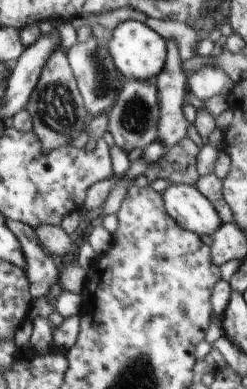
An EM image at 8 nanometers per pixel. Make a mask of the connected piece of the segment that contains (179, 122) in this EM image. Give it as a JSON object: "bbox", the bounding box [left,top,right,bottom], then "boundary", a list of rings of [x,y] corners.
{"bbox":[154,41,192,148],"boundary":[[[166,41],[167,57],[165,68],[154,79],[159,92],[158,136],[165,148],[174,148],[187,139],[188,128],[192,125],[184,116],[183,106],[188,97],[188,86],[183,60],[178,54],[178,45]]]}

